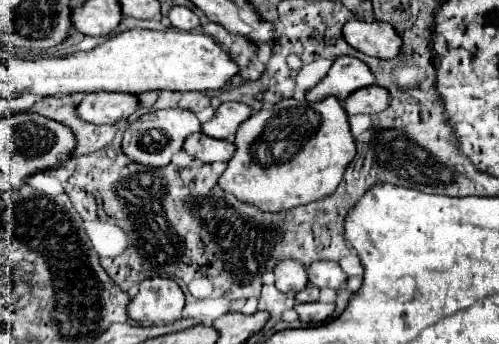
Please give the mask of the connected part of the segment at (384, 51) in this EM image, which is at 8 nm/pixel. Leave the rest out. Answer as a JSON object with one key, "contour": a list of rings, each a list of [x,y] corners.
{"contour":[[[350,20],[344,26],[344,38],[350,46],[360,50],[366,56],[390,60],[400,54],[400,36],[396,30],[386,22],[362,22],[362,20]]]}

